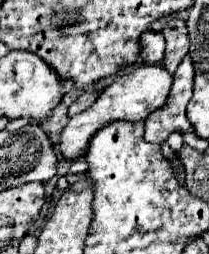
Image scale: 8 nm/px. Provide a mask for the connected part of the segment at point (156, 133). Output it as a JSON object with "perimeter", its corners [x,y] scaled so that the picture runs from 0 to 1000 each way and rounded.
{"perimeter":[[[885,220],[837,283],[837,315],[799,409],[694,465],[703,559],[770,567],[828,520],[876,520],[876,528],[923,520],[923,496],[885,449],[885,417],[914,394],[914,299],[923,299],[923,244],[904,220]]]}

